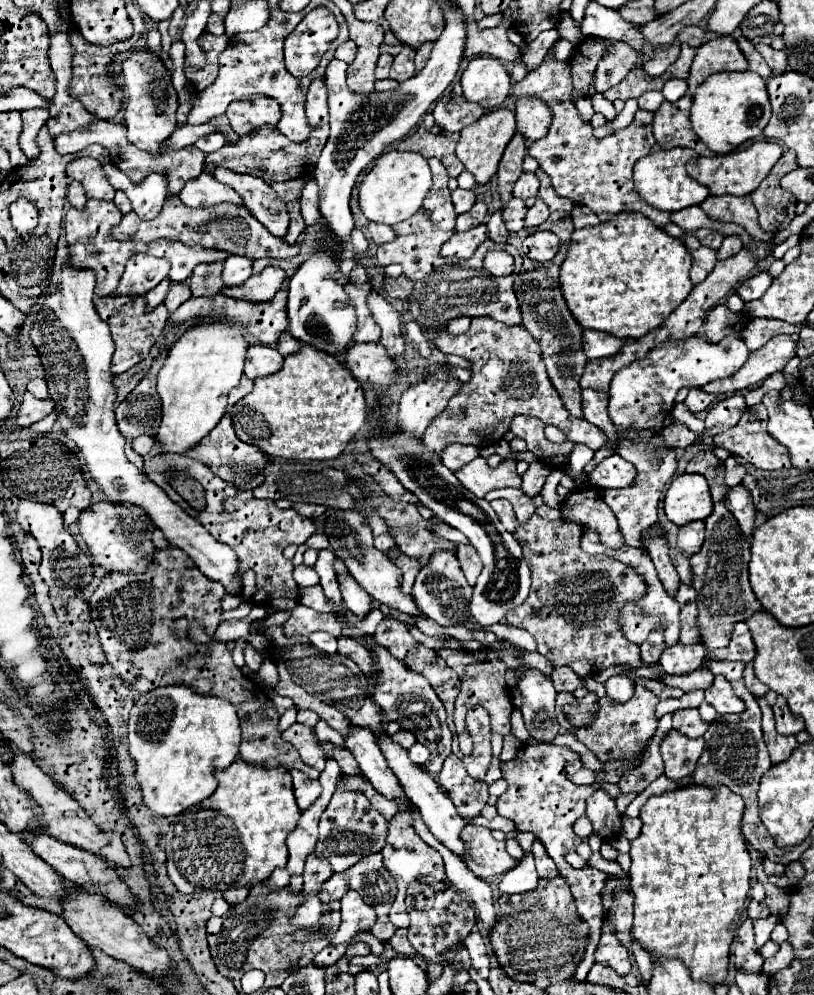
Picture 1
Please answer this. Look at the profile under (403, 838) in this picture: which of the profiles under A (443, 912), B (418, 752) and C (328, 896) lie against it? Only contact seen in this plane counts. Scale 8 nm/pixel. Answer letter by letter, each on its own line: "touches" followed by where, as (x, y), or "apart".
A: touches (423, 877)
B: apart
C: touches (388, 871)

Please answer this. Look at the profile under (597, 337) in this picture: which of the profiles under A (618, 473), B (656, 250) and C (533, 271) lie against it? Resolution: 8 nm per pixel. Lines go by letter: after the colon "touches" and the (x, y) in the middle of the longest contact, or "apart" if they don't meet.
A: apart
B: touches (605, 331)
C: touches (583, 345)

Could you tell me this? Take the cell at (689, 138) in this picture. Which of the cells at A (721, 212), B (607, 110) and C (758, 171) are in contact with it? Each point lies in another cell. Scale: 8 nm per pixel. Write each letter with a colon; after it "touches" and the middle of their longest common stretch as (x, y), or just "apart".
A: apart
B: apart
C: touches (706, 156)

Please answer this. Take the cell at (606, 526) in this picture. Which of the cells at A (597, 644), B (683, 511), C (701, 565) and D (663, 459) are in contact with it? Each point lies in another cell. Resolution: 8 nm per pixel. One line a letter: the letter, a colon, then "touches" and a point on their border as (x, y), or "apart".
A: touches (567, 522)
B: apart
C: apart
D: touches (615, 516)

